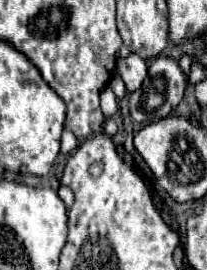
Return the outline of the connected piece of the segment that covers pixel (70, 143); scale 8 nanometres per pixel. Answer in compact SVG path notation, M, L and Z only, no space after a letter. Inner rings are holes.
M65 129L63 131L63 137L61 137L61 153L71 153L77 145L79 145L77 137L69 129Z

